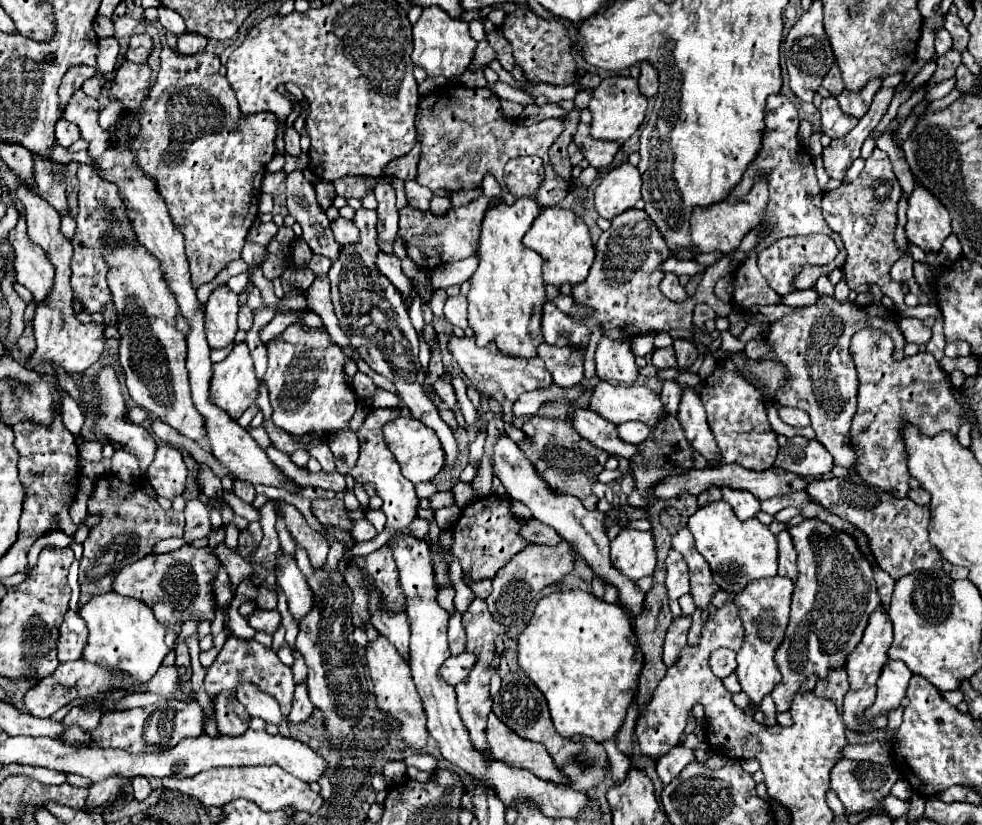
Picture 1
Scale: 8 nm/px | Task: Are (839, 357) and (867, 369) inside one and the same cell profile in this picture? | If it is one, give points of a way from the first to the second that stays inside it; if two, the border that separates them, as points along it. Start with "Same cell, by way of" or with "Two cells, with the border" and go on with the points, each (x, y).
Two cells, with the border (852, 447), (849, 431), (857, 410), (859, 380), (849, 347), (852, 336), (862, 329)

